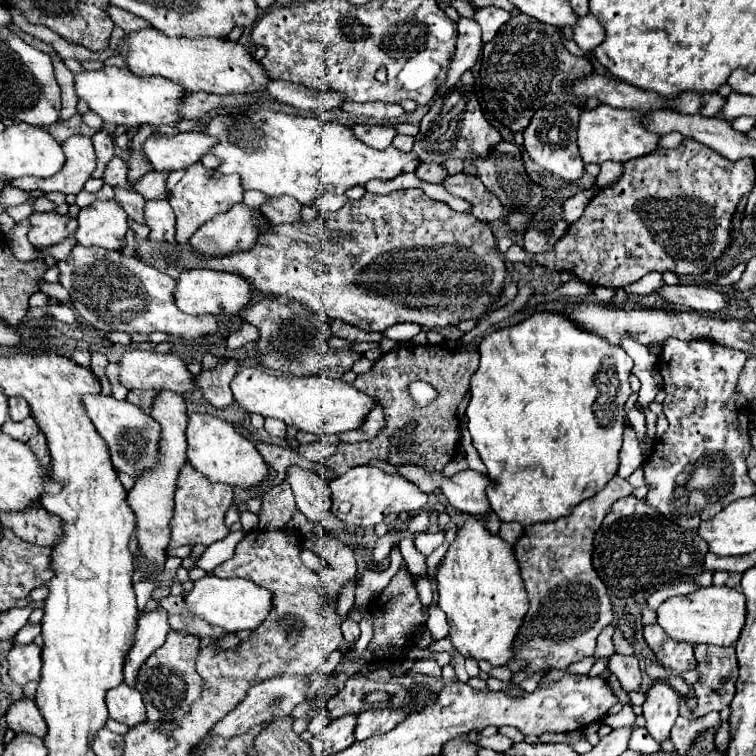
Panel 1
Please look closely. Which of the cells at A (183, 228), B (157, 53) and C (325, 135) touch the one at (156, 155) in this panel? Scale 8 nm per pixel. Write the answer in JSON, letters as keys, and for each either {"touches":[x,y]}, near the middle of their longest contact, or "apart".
{"A":{"touches":[192,163]},"B":"apart","C":{"touches":[212,137]}}

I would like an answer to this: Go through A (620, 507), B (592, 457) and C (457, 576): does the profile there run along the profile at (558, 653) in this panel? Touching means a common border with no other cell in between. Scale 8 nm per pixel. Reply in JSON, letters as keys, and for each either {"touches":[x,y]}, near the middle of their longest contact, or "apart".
{"A":{"touches":[593,544]},"B":{"touches":[574,506]},"C":{"touches":[527,596]}}

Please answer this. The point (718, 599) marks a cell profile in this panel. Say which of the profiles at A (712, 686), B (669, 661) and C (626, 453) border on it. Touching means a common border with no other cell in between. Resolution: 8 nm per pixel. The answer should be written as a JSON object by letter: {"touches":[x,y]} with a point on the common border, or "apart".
{"A":{"touches":[713,644]},"B":{"touches":[672,638]},"C":"apart"}

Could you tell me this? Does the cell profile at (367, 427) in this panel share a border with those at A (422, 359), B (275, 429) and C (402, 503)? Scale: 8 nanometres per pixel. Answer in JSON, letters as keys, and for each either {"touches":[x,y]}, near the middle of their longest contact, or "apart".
{"A":{"touches":[378,430]},"B":"apart","C":"apart"}

